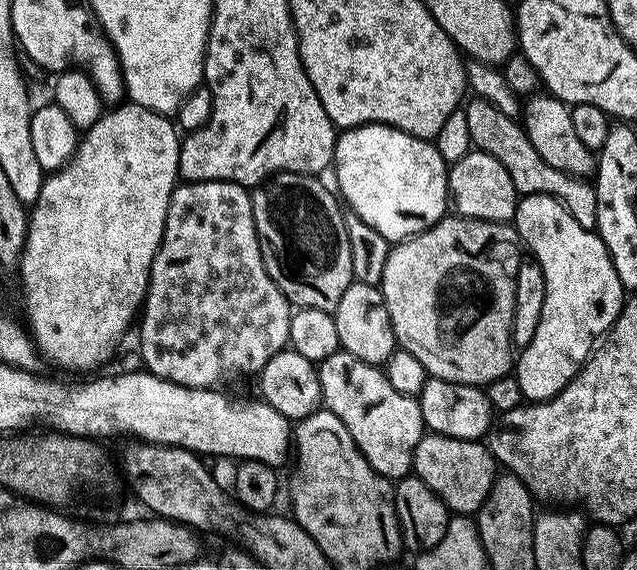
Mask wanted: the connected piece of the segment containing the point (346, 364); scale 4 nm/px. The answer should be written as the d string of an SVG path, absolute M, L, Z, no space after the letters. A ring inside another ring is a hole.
M339 349L323 363L317 364L325 410L336 413L352 433L352 441L372 465L376 473L397 481L414 469L416 445L420 445L426 423L422 420L422 405L415 396L396 393L386 379L385 370L352 357Z

